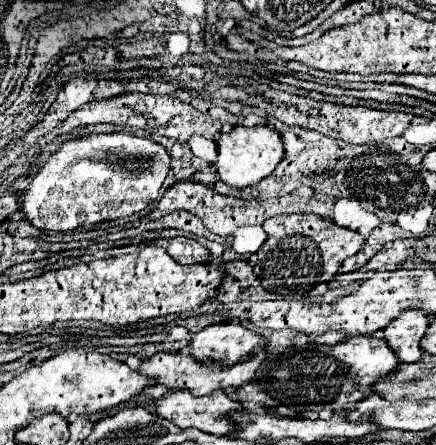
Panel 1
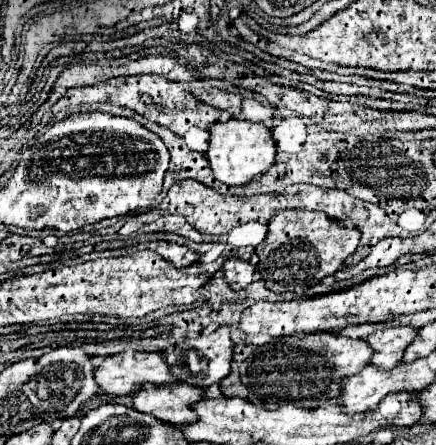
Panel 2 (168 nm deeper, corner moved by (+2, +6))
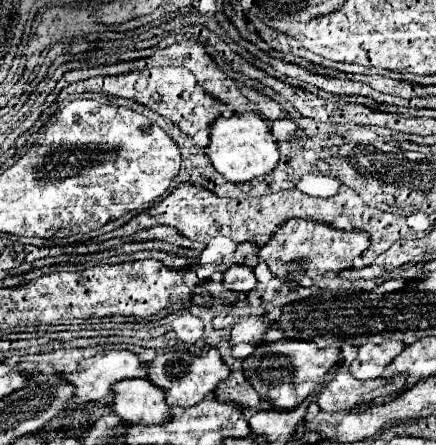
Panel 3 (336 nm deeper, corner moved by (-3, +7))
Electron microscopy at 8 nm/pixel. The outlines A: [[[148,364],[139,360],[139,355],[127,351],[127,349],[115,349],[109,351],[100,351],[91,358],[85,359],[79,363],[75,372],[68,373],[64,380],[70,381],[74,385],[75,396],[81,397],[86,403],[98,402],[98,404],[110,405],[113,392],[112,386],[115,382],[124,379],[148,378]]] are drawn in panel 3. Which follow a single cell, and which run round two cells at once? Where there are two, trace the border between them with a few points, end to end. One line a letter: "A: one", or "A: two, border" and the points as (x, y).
A: one

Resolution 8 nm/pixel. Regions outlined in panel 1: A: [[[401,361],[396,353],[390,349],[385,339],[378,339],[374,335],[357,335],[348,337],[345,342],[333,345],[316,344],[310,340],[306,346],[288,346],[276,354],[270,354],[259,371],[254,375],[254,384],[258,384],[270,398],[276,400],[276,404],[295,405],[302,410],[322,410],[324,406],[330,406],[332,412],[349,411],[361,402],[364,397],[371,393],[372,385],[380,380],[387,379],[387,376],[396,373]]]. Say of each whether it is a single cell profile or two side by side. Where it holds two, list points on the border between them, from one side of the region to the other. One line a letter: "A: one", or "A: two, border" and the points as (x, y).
A: one

